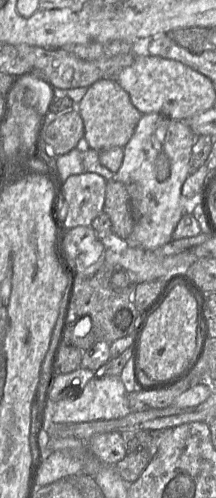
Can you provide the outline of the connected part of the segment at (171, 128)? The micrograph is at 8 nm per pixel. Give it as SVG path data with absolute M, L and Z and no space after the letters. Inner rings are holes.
M164 114L141 116L129 142L123 147L124 157L114 179L122 182L130 195L134 228L130 240L153 251L172 240L172 234L185 212L182 186L192 172L190 157L197 135L186 122Z

